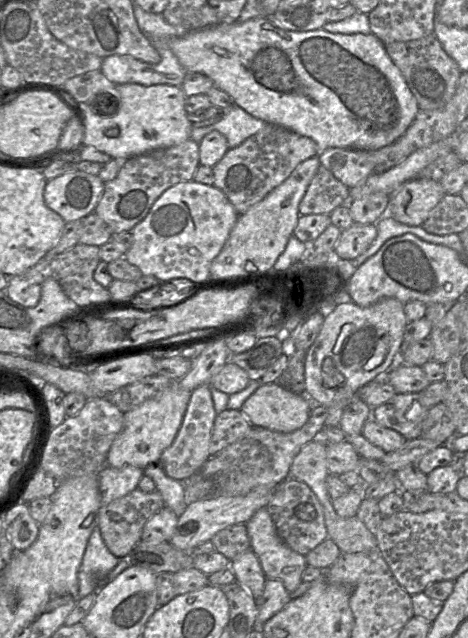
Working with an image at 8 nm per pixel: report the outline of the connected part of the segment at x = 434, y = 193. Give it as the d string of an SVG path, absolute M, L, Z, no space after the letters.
M410 180L390 195L392 218L405 225L421 226L445 194L439 181Z

